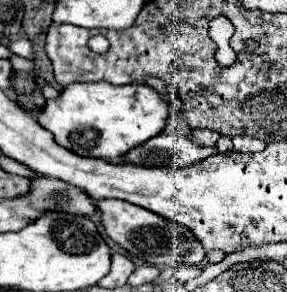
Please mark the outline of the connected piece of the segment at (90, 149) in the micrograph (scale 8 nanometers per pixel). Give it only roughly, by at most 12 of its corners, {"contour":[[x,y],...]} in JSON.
{"contour":[[68,85],[36,119],[76,155],[118,159],[179,117],[152,87]]}

